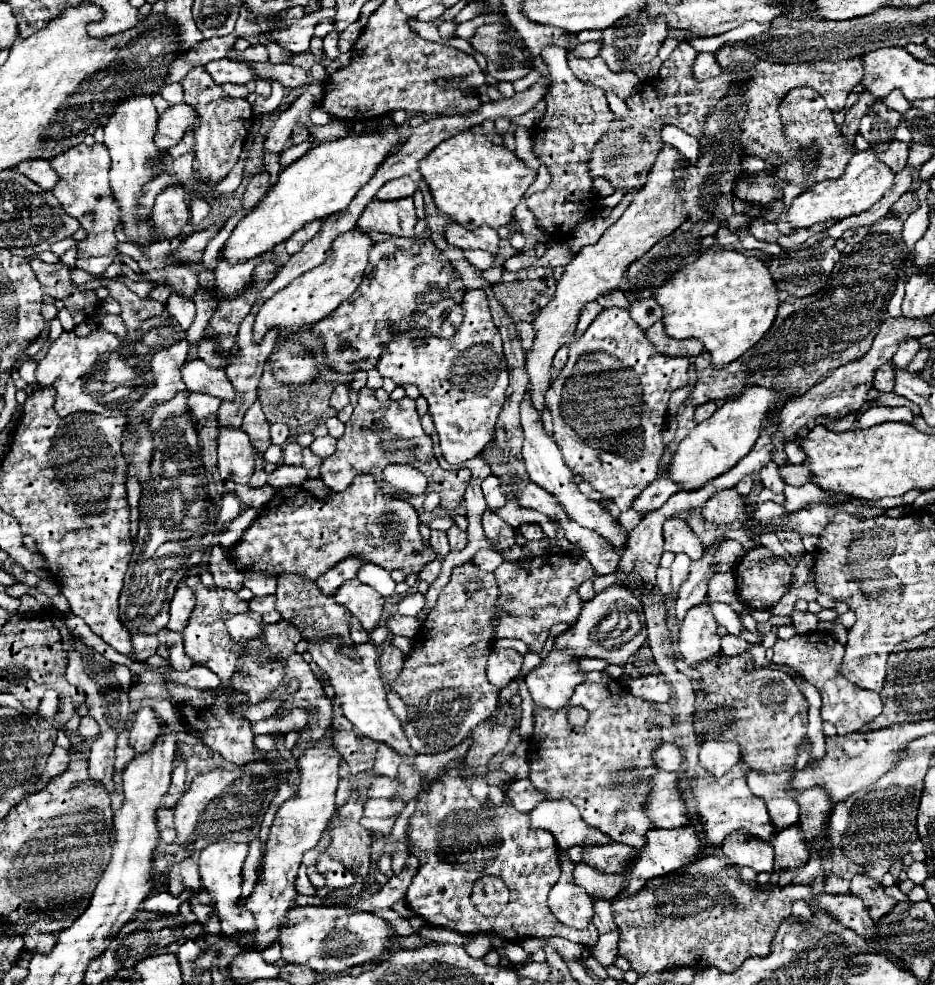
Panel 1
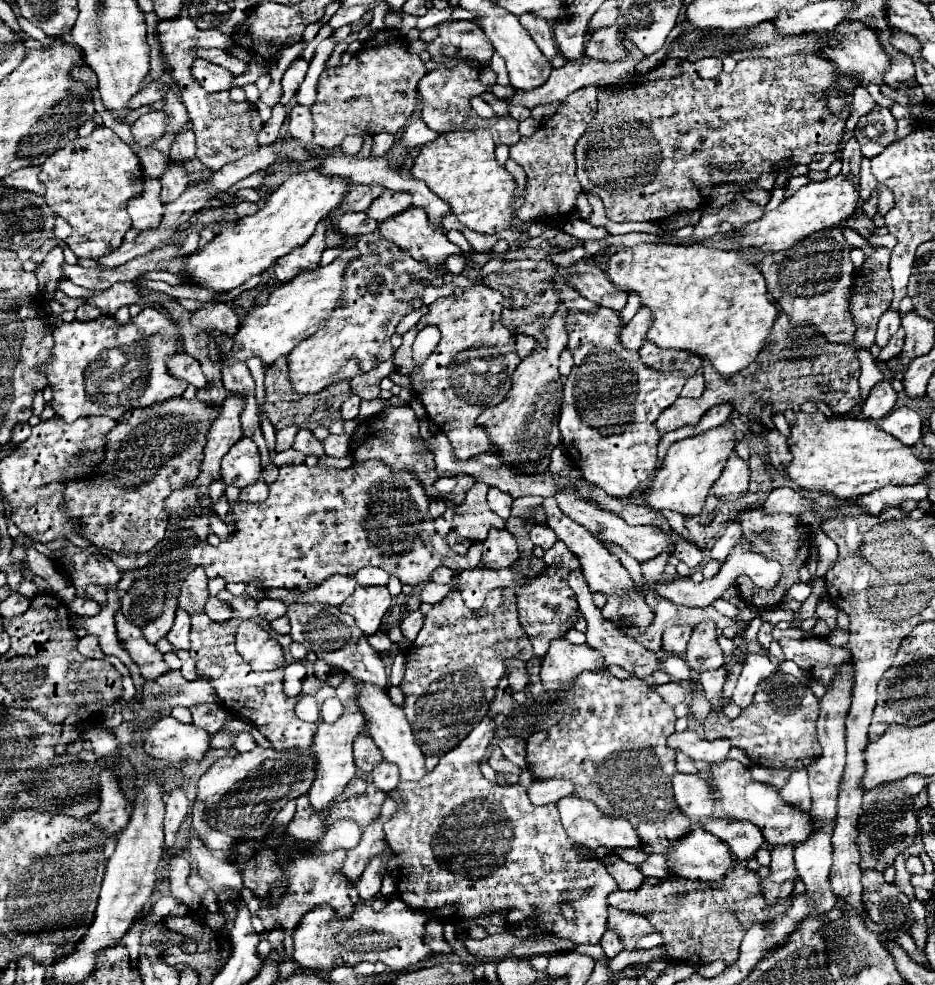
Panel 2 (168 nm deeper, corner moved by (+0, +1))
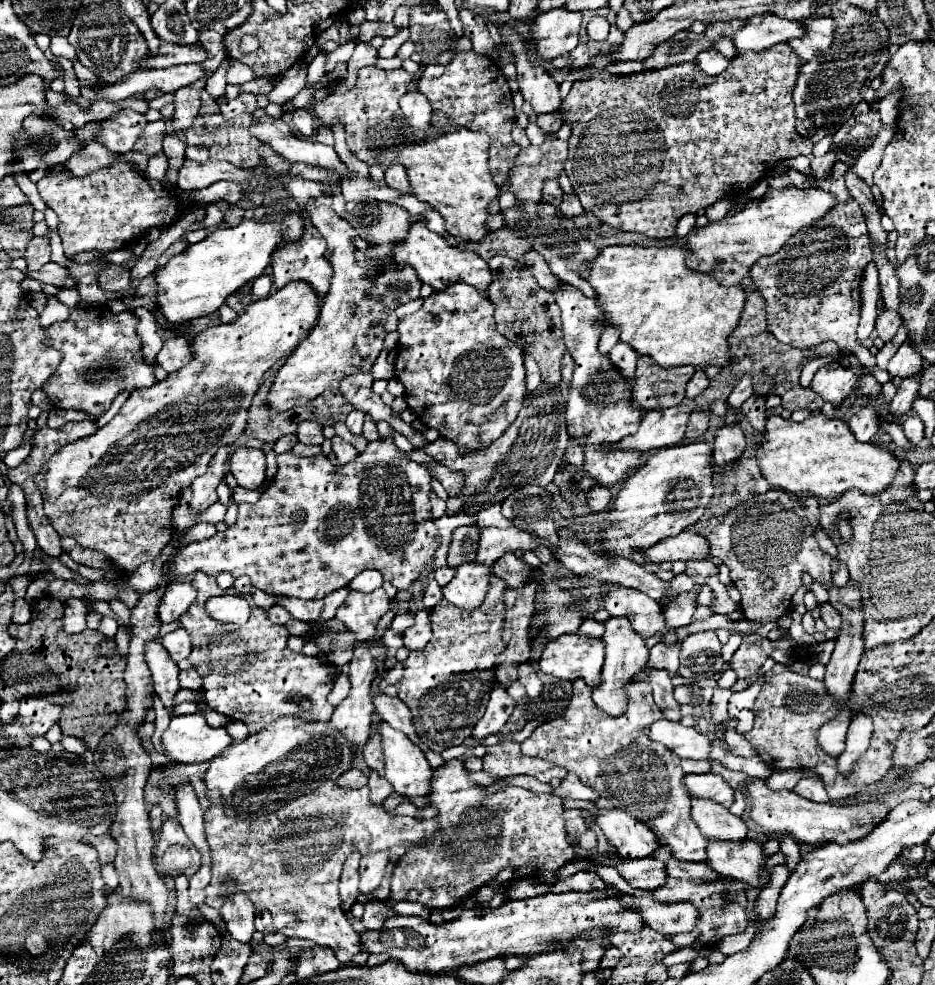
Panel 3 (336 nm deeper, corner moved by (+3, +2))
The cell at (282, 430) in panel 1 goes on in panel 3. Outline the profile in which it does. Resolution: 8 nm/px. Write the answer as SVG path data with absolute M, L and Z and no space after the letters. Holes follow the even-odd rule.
M285 435L285 437L277 439L277 443L275 443L273 451L279 455L279 453L285 453L285 451L291 451L291 449L293 449L297 443L299 443L297 435Z

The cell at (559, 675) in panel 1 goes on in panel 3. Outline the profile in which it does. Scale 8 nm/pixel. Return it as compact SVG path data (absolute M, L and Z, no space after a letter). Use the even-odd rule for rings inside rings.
M561 635L545 645L539 667L543 673L561 677L565 681L582 678L591 688L596 688L601 683L603 661L603 639L585 635Z

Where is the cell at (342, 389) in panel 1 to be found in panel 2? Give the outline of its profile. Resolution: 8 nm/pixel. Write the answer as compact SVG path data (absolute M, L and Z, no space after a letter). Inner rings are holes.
M350 396L342 406L340 406L340 414L344 420L352 420L358 416L358 406L360 406L360 398L358 396Z

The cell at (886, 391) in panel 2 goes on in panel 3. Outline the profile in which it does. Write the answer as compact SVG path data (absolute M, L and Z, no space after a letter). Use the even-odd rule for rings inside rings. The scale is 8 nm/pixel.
M865 405L863 409L859 409L851 419L849 419L849 427L855 435L857 441L861 443L869 443L873 441L873 437L877 435L879 431L879 425L877 425L877 411L873 405Z

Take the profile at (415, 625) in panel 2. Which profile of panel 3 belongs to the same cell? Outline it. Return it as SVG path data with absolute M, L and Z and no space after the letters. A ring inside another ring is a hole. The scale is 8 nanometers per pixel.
M425 609L415 613L415 625L405 631L403 641L409 651L423 651L425 645L431 641L431 621Z

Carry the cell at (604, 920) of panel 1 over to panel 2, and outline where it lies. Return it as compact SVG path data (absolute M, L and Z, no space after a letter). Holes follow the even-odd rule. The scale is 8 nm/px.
M610 928L604 932L604 936L600 940L600 946L604 948L604 954L610 956L610 958L614 958L618 952L624 950L622 936L618 936L618 932L616 930L610 930Z

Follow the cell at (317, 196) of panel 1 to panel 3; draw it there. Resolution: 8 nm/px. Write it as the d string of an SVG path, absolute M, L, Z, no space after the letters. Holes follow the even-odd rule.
M293 211L293 213L279 213L273 219L261 219L261 221L243 221L237 227L229 227L229 229L215 229L213 233L209 233L201 243L189 245L183 253L171 257L167 261L165 267L155 271L155 285L157 285L157 295L155 295L155 303L159 307L159 311L163 313L163 317L171 323L171 325L181 325L187 323L191 319L197 317L205 317L215 313L229 295L233 295L241 285L257 279L263 269L267 267L271 253L279 247L281 239L297 239L303 233L303 211Z

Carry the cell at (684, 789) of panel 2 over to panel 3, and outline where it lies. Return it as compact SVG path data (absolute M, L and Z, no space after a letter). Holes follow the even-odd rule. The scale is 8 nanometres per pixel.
M703 773L703 775L685 775L683 783L689 791L689 795L703 795L703 799L715 799L723 807L731 807L735 801L733 789L721 779L721 775L715 773Z

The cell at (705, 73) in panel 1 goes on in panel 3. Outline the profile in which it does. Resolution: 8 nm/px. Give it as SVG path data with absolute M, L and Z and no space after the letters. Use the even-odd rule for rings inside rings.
M705 49L695 57L695 65L699 69L703 69L707 75L719 75L725 71L725 67L729 65L729 59L725 55L721 55L717 49Z

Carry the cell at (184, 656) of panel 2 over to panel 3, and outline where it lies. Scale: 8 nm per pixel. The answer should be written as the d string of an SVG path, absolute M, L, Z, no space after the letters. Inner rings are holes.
M187 669L187 671L181 671L179 675L181 679L181 687L183 689L189 689L189 691L201 691L201 677L195 669Z

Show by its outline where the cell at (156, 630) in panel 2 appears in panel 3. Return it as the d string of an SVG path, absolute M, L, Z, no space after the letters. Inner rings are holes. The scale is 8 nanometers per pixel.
M175 581L175 583L171 583L167 587L165 597L161 599L161 605L159 605L161 623L177 621L187 611L187 607L195 601L195 597L197 597L197 591L191 585L191 581Z

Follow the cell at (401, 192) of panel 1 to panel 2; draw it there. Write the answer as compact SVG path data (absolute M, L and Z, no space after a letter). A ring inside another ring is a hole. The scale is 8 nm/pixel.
M384 190L384 192L374 200L374 204L366 210L366 214L378 222L378 220L386 220L386 216L394 216L394 214L406 210L408 206L412 206L410 192Z

